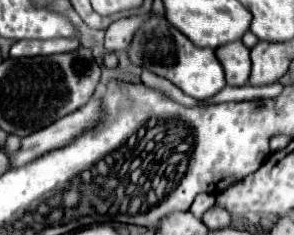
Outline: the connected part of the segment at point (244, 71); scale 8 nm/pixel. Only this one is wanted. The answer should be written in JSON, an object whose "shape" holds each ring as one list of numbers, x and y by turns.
{"shape":[[234,41,218,47,216,55,224,67,228,85,242,87,248,83,252,63,250,63,250,49,242,41]]}

